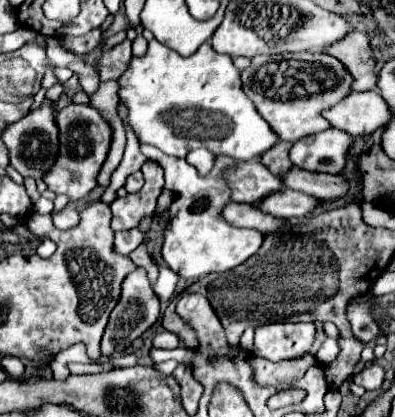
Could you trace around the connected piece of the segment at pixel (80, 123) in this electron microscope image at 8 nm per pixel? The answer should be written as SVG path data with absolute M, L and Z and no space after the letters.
M69 103L57 113L57 125L61 131L59 157L57 163L49 169L49 175L43 177L43 181L53 193L69 195L71 201L79 201L97 185L95 179L109 153L113 129L97 109L93 109L91 105L75 105L75 103Z

